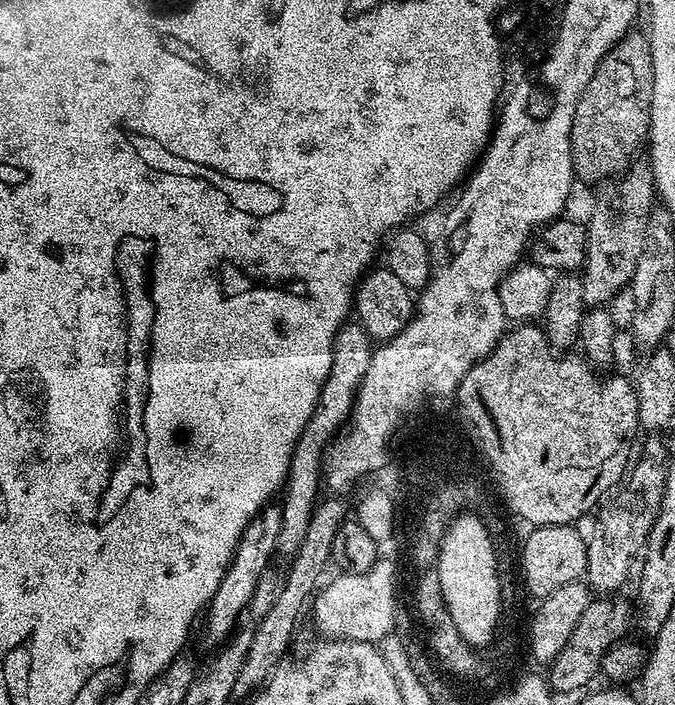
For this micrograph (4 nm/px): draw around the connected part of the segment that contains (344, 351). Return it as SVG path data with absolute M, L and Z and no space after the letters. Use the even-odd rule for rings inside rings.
M359 322L345 323L344 327L337 330L332 343L332 365L329 368L328 377L322 386L320 397L316 399L314 414L304 427L300 441L296 443L296 448L292 452L292 461L288 467L288 479L282 492L284 500L282 499L280 504L282 526L276 542L276 547L281 553L296 552L302 538L306 538L306 526L310 526L312 512L321 495L319 492L322 492L324 452L340 435L351 417L352 407L356 401L356 391L360 389L362 378L370 367L373 351L374 341Z

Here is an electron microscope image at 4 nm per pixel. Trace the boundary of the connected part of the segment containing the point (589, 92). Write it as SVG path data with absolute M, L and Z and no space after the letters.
M633 30L623 36L598 62L598 70L594 70L594 78L586 90L582 90L582 98L578 98L578 110L574 110L574 122L570 130L570 150L572 151L572 170L577 181L600 180L608 182L628 171L628 167L637 159L636 151L645 147L652 113L652 87L654 86L654 70L650 42L643 31Z

